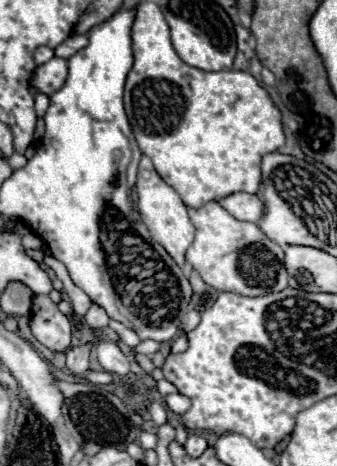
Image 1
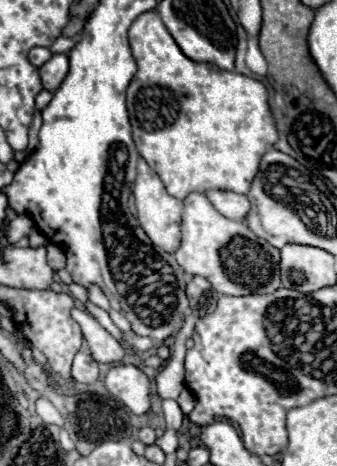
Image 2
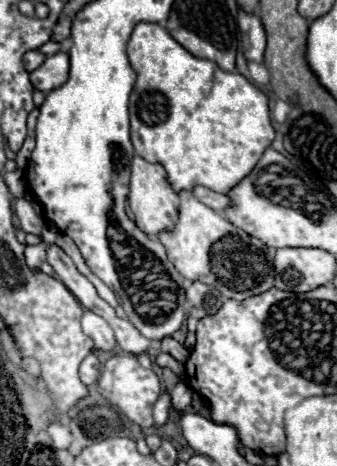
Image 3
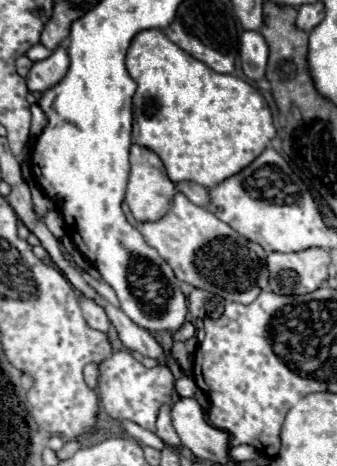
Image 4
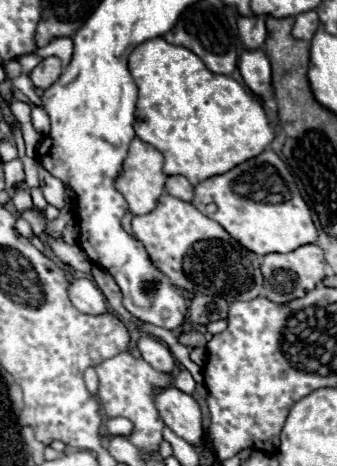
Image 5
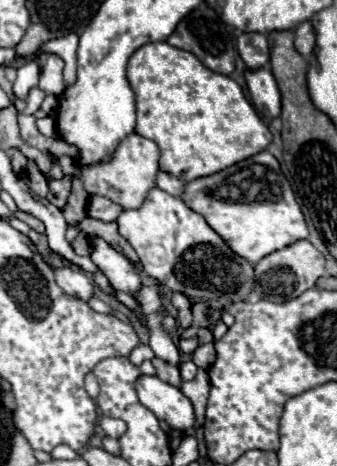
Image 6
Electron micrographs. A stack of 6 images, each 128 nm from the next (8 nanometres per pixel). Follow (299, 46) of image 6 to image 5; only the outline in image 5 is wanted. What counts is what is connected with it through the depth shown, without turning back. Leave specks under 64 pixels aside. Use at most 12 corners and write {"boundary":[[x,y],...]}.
{"boundary":[[314,10],[298,14],[292,36],[310,42],[318,28]]}

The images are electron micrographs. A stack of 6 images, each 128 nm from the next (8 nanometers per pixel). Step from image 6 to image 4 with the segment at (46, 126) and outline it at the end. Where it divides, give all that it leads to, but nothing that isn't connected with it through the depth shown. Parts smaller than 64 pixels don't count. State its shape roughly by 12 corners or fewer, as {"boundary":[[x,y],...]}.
{"boundary":[[32,104],[30,136],[40,136],[48,118],[38,104]]}

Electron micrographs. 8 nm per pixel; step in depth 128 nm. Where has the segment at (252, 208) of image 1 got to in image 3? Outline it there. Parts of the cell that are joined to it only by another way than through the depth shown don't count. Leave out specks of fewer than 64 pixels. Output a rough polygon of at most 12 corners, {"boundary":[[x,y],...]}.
{"boundary":[[196,186],[192,194],[208,208],[222,212],[230,204],[228,196]]}

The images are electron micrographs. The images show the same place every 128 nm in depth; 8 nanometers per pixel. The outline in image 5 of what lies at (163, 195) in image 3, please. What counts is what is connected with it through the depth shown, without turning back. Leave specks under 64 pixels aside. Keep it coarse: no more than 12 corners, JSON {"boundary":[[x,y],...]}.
{"boundary":[[140,138],[114,184],[132,214],[148,214],[164,192],[164,156]]}

